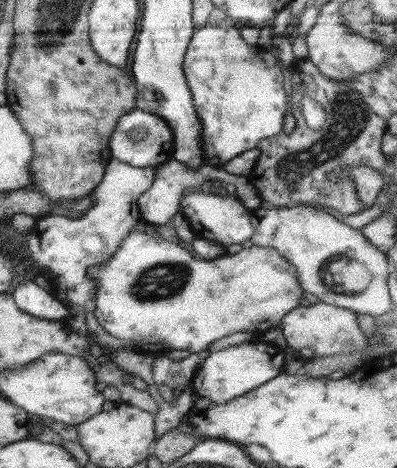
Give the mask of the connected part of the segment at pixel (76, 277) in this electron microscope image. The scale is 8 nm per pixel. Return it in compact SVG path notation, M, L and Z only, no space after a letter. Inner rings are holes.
M112 158L105 167L105 172L101 182L93 189L91 196L94 199L94 205L89 207L84 217L77 220L53 218L46 216L38 218L28 234L28 249L30 255L39 263L43 273L50 280L54 295L68 308L70 303L76 305L79 313L84 311L94 311L96 307L97 283L88 275L90 267L95 265L103 265L108 261L115 251L118 251L120 244L123 243L126 236L136 228L139 219L132 217L132 205L137 203L138 198L145 191L150 189L155 178L157 166L150 167L134 167L129 163L124 163L118 159Z

